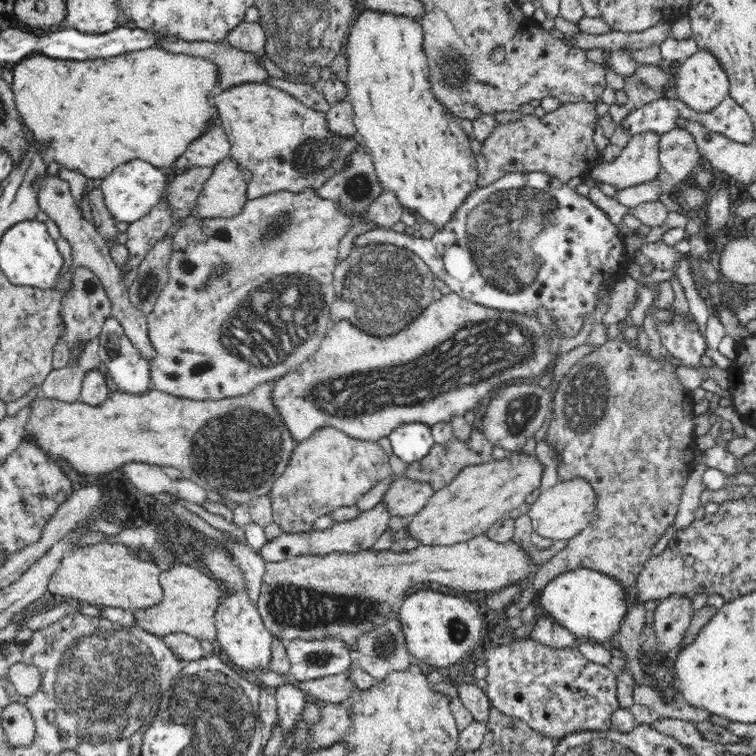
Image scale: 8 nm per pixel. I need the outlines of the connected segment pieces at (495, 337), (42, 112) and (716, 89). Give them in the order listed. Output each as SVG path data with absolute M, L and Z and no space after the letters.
M452 292L451 294L444 294L440 300L433 301L417 318L408 323L408 326L404 330L400 330L398 334L392 334L392 336L386 336L386 338L374 338L370 334L364 333L358 329L354 322L349 319L341 318L338 322L332 323L329 330L326 332L324 338L322 338L320 347L310 358L307 358L303 363L286 376L279 378L272 386L272 392L270 392L270 399L272 399L273 406L278 410L284 426L290 431L290 435L296 443L302 442L307 438L310 438L315 430L320 427L332 427L346 433L348 436L358 440L377 442L384 436L389 434L400 425L406 423L421 423L431 427L434 424L440 422L449 423L454 416L464 417L466 413L476 409L480 404L486 402L496 388L500 388L502 384L506 386L506 382L516 380L538 382L543 376L548 374L555 360L556 354L558 354L559 340L568 338L564 335L564 331L557 326L555 319L552 319L553 332L552 335L548 335L545 332L544 326L539 321L538 316L535 313L516 313L511 311L500 311L499 309L492 309L491 307L481 306L474 302L461 298L458 294Z
M158 47L83 61L28 56L16 63L12 78L10 86L16 108L36 144L54 150L59 168L78 171L89 179L106 178L117 166L134 158L144 159L156 168L173 166L188 144L204 134L206 126L218 117L210 98L218 80L212 61L172 54Z
M698 50L677 68L673 90L689 109L707 113L730 94L730 83L716 57Z

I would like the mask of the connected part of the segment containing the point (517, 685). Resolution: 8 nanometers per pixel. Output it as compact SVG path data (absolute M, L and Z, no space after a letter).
M533 638L508 639L484 646L482 660L487 666L486 697L490 704L504 714L522 718L531 727L562 740L580 731L608 731L612 727L611 714L620 708L617 699L616 675L610 667L588 660L577 648L552 648Z

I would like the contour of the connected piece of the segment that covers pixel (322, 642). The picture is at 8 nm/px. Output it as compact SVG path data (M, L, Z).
M336 637L291 640L286 643L286 657L290 661L289 674L299 682L340 674L352 660L348 647Z

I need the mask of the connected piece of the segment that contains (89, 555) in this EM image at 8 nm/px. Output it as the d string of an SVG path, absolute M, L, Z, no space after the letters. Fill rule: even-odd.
M96 543L76 547L70 554L60 560L57 569L47 584L47 598L58 601L96 604L99 607L122 608L123 610L136 610L148 608L160 602L162 589L160 589L160 567L156 563L141 562L133 555L133 550L120 543Z

